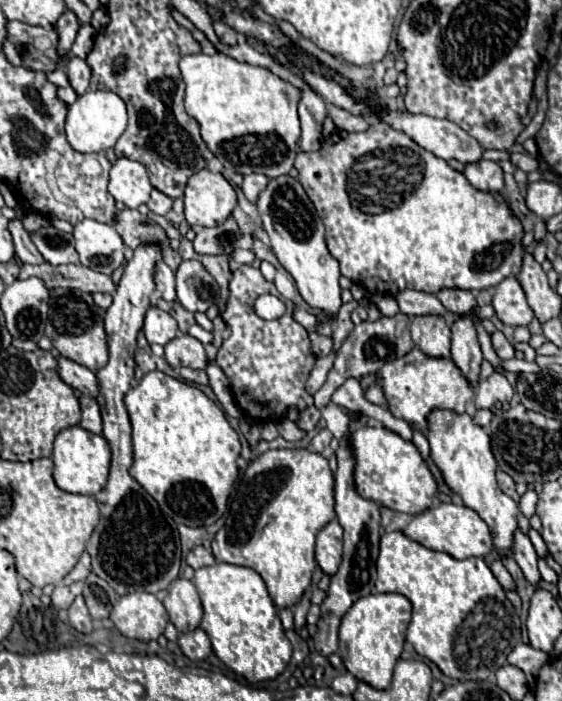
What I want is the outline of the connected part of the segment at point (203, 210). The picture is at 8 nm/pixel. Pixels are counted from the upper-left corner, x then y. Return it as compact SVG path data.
M195 173L185 187L185 219L191 227L219 227L237 205L237 193L221 173Z

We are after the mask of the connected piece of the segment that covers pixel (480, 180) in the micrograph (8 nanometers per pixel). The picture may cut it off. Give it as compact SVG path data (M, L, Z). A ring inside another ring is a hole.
M479 159L477 163L467 163L463 175L469 179L469 183L481 191L503 191L503 171L497 163Z

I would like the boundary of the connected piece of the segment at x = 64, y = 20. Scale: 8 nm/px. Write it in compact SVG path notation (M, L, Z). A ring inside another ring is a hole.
M65 11L59 21L57 21L57 33L59 33L59 55L61 55L61 67L67 65L67 55L71 51L71 45L75 41L75 35L77 35L77 29L79 29L79 21L75 17L73 11Z

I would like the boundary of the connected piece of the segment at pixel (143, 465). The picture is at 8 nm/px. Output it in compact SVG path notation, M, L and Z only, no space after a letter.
M161 371L147 373L137 387L129 389L129 393L125 395L125 407L133 425L135 461L129 469L131 477L159 503L161 511L175 523L187 527L213 525L225 513L227 499L239 475L237 457L241 453L241 443L225 413L195 385L169 377Z

